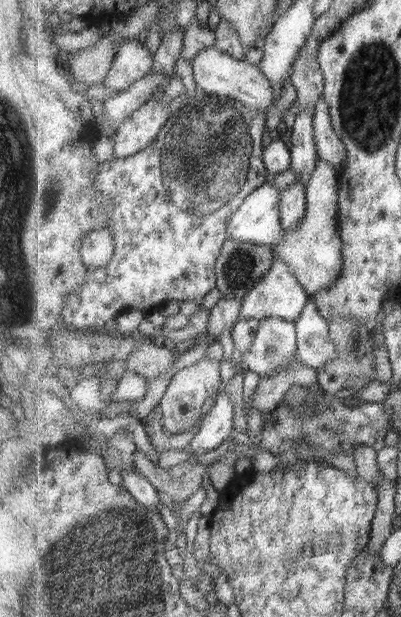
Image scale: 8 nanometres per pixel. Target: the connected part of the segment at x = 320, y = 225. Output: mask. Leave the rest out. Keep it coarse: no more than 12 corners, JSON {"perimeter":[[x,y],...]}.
{"perimeter":[[318,158],[306,214],[272,247],[313,295],[343,266],[340,169]]}

